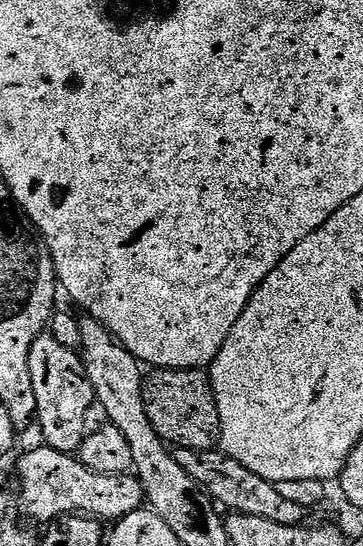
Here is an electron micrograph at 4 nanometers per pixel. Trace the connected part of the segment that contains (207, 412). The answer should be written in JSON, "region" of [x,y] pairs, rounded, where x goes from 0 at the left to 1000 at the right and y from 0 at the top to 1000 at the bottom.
{"region":[[[559,676],[446,678],[405,687],[397,736],[421,784],[455,811],[499,824],[584,828],[606,815],[606,764],[584,694]]]}

